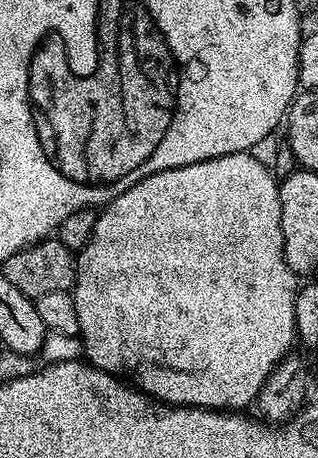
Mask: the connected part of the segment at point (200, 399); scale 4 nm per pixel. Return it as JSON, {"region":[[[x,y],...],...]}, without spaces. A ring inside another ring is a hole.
{"region":[[[251,153],[243,154],[227,154],[226,156],[218,156],[210,160],[202,160],[198,164],[190,164],[189,166],[179,166],[178,168],[170,168],[166,172],[154,172],[154,176],[146,176],[142,180],[138,180],[138,184],[134,184],[134,188],[126,188],[126,192],[122,192],[122,196],[118,196],[113,202],[109,202],[107,206],[99,211],[100,214],[96,218],[96,223],[92,226],[92,235],[88,238],[88,243],[81,248],[80,254],[75,255],[76,260],[76,280],[72,284],[70,291],[74,300],[74,308],[78,311],[78,328],[79,339],[84,343],[84,358],[91,365],[96,366],[99,370],[104,370],[107,374],[114,374],[121,380],[127,380],[138,390],[146,391],[148,397],[157,400],[164,399],[170,406],[200,406],[203,410],[227,410],[229,412],[240,412],[257,401],[260,396],[262,384],[270,376],[270,372],[274,370],[284,358],[288,357],[296,342],[296,321],[294,320],[294,300],[296,299],[296,291],[298,289],[298,276],[286,264],[286,256],[284,255],[284,241],[282,240],[282,208],[280,207],[280,187],[277,179],[273,175],[273,171],[269,167],[258,164],[258,160],[252,158]]]}

